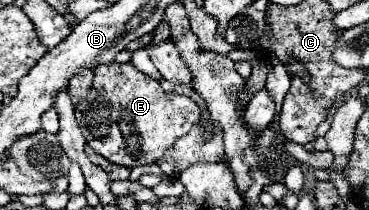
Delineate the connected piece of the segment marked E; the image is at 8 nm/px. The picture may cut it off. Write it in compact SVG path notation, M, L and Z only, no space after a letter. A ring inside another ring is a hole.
M109 63L109 65L99 65L95 69L93 87L91 87L87 99L77 105L75 115L77 115L79 123L85 125L87 135L89 135L87 143L95 153L103 155L111 163L131 169L137 165L147 165L147 163L159 161L163 157L165 149L169 149L179 137L187 135L189 129L193 127L193 123L199 121L201 109L197 107L197 103L193 99L189 99L185 95L165 93L161 89L159 81L147 77L131 63Z

